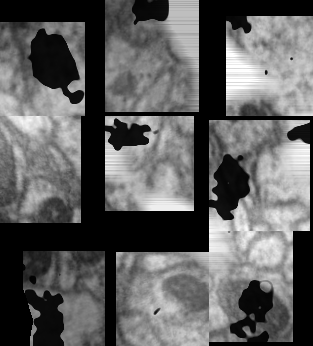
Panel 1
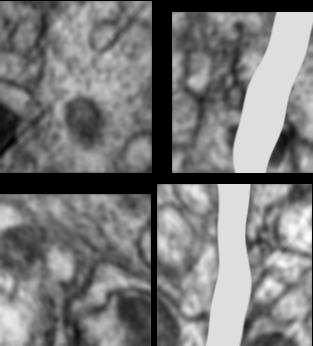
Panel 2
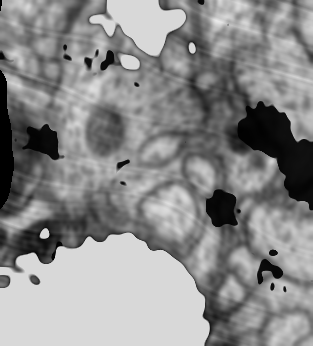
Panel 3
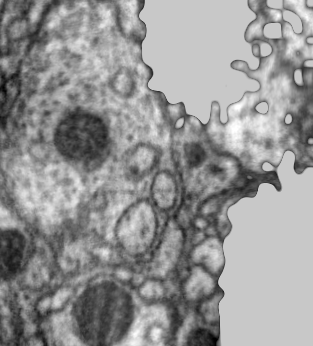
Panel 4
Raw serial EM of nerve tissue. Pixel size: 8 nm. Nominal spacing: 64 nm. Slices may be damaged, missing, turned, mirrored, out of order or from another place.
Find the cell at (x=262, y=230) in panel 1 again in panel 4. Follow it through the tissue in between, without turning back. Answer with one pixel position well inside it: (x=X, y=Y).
(x=201, y=285)

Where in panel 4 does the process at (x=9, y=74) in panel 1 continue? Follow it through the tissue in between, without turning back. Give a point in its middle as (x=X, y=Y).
(x=18, y=30)

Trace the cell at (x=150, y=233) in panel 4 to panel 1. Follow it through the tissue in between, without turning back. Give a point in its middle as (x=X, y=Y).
(x=167, y=183)

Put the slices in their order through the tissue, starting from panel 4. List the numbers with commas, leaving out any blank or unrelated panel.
4, 3, 2, 1

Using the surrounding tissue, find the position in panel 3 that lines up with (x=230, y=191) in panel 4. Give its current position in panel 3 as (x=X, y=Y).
(x=260, y=197)

